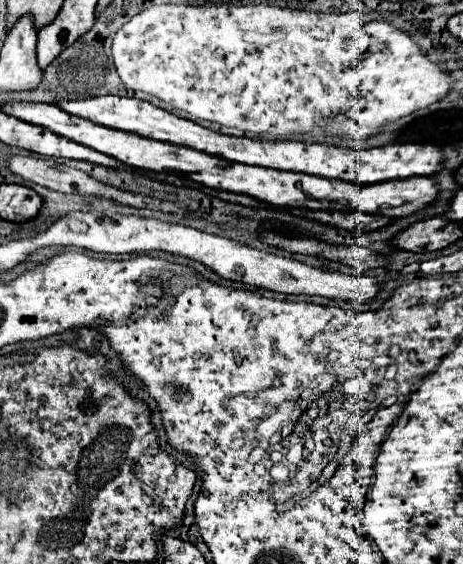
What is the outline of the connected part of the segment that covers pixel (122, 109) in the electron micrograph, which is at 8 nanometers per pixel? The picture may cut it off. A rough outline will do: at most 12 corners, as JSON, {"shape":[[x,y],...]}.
{"shape":[[58,100],[64,112],[230,162],[356,184],[430,176],[432,144],[352,150],[224,136],[150,102]]}

